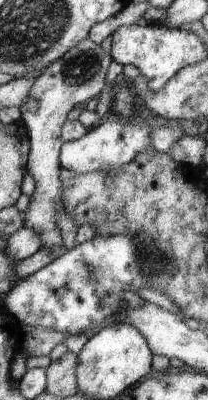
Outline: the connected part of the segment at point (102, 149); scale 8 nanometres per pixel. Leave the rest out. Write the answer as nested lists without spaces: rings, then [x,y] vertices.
[[[105,117],[96,128],[73,142],[64,142],[60,153],[61,168],[85,174],[93,171],[107,171],[108,169],[118,169],[134,161],[138,154],[144,150],[152,149],[151,133],[153,128],[148,123],[131,124],[122,122],[115,117]]]

